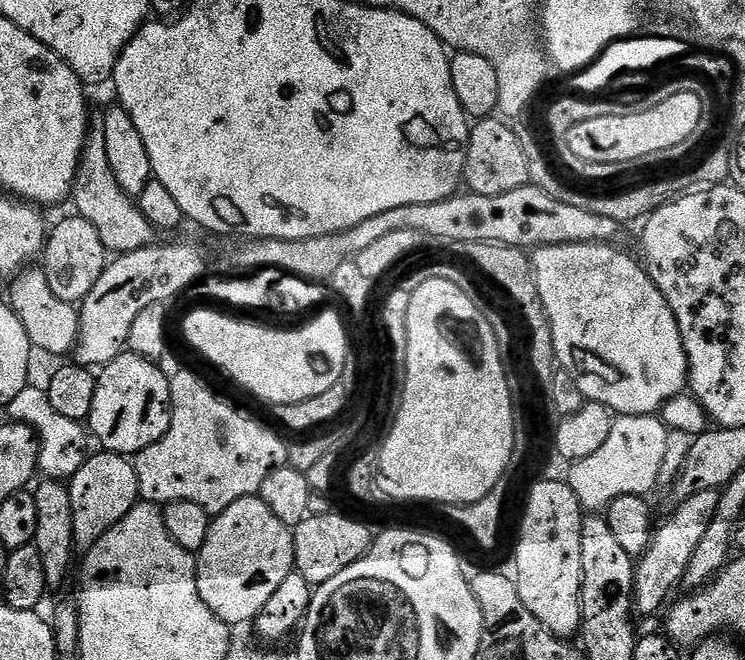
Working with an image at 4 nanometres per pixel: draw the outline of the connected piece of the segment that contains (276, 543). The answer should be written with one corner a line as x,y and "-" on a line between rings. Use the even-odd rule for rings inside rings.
259,495
247,496
234,502
225,512
219,513
209,523
208,533
200,551
195,553
196,592
206,607
224,624
235,626
255,621
256,615
270,602
274,590
282,586
282,582
293,575
292,532
270,514

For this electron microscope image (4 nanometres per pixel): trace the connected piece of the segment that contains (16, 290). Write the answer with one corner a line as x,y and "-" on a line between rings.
25,266
21,268
15,276
11,277
11,284
10,303
12,309
18,322
22,322
33,349
37,353
45,352
48,356
64,356
67,352
69,355
76,347
76,334
80,320
73,305
54,298
54,294
44,277
43,267

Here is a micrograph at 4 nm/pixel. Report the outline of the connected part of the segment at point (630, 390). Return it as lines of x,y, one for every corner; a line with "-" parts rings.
597,242
595,244
563,244
562,246
542,247
535,249
529,257
529,273
530,275
532,275
532,285
536,290
536,296
538,297
541,308
543,308
544,314
548,320
548,328
551,330
552,351
555,354
557,367
559,369
561,367
564,370
565,374
570,376
571,380
574,381
575,387
573,386
573,389
585,401
588,401
589,403
603,405
610,412
618,416
648,416
655,415
660,410
660,408
664,406
665,402
667,402
670,398
681,395
681,392
685,389
687,383
687,360
684,357
684,348
681,346
680,332
677,330
677,322
673,317
673,312
669,310
668,304
665,303
664,300
662,300
660,292
657,291
657,289
653,285
652,280
649,279
648,273
643,269
643,267
639,266
637,259
635,262
635,260
630,258
628,255
622,254
620,251
612,249
611,245
603,244
600,242

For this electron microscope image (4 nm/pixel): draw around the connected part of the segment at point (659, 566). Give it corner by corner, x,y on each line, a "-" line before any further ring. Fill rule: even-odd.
703,492
694,494
689,500
681,500
675,505
676,513
661,528
659,525
653,531
652,541
634,564
632,600
637,613
640,611
644,616
652,616
660,607
665,607
664,599
671,594
675,584
683,581
690,558
694,558
694,550
706,534
708,523
716,513
717,499
716,492

